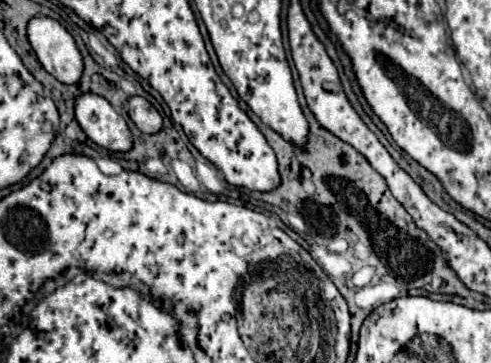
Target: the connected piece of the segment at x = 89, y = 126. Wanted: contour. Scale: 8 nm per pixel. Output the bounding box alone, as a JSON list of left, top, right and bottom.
[76,94,132,152]

